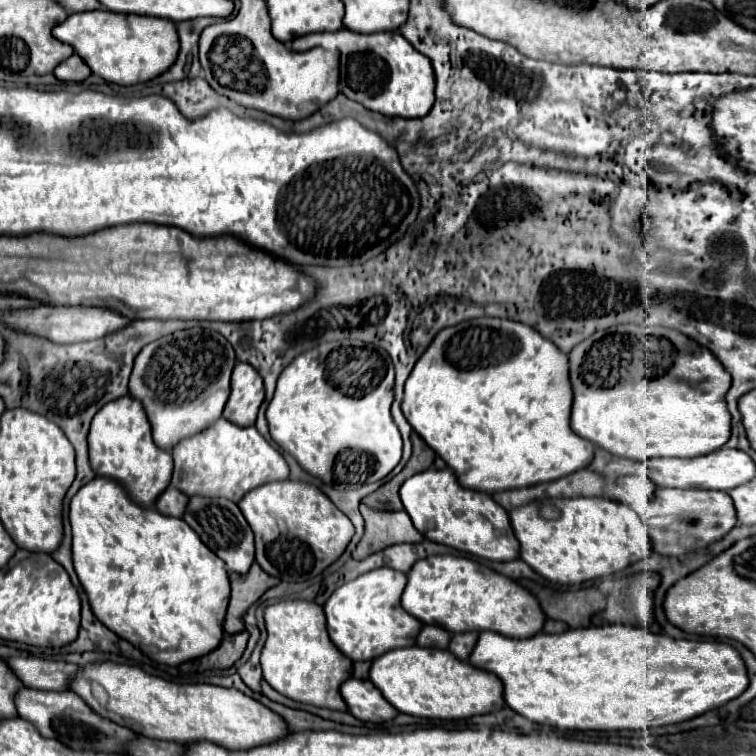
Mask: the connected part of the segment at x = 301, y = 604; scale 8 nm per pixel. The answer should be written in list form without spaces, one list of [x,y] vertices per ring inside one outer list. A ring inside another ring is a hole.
[[[286,600],[268,606],[264,616],[268,630],[260,658],[264,680],[290,700],[346,712],[348,706],[340,696],[340,684],[352,678],[352,660],[332,644],[322,606],[306,600]]]

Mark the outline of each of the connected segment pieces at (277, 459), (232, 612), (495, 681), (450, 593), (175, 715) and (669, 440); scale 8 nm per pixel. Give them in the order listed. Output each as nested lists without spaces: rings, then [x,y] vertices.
[[[224,418],[214,422],[204,432],[182,440],[174,450],[172,486],[186,496],[202,494],[206,498],[230,498],[240,502],[246,492],[276,480],[286,480],[290,468],[282,454],[272,448],[254,426],[236,426]]]
[[[256,562],[248,574],[230,574],[232,596],[228,604],[228,614],[224,630],[228,634],[238,634],[244,630],[244,614],[248,608],[272,586],[278,586],[280,580],[268,576]]]
[[[420,646],[390,650],[372,662],[370,680],[398,712],[410,716],[460,720],[504,708],[504,686],[500,678],[458,660],[448,650]]]
[[[430,556],[418,560],[408,572],[402,606],[424,624],[440,626],[450,632],[492,630],[510,638],[530,638],[542,632],[546,614],[534,594],[514,580],[464,556]]]
[[[114,662],[84,666],[70,690],[86,698],[86,704],[104,718],[154,740],[174,740],[178,744],[206,740],[226,750],[244,750],[266,742],[278,742],[280,736],[286,738],[286,732],[290,734],[278,714],[240,690],[212,684],[174,684],[150,676],[136,666]]]
[[[626,324],[626,326],[614,326],[608,332],[596,332],[588,340],[580,342],[572,352],[570,352],[570,382],[574,388],[574,406],[572,406],[572,430],[594,442],[596,446],[608,450],[614,456],[620,458],[632,458],[632,460],[650,460],[658,456],[678,456],[678,458],[694,458],[694,456],[704,456],[708,452],[718,450],[724,446],[730,438],[730,412],[726,410],[724,396],[730,388],[730,374],[724,370],[724,366],[706,350],[704,346],[698,346],[698,342],[686,338],[682,332],[662,328],[662,326],[638,326],[638,324]]]

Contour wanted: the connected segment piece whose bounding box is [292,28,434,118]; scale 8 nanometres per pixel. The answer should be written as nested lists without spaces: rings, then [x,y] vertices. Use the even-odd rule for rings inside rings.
[[[348,28],[338,32],[306,34],[294,40],[292,48],[296,52],[306,52],[310,48],[336,48],[340,50],[340,90],[354,102],[368,110],[380,112],[384,116],[400,118],[420,118],[426,116],[434,106],[434,70],[432,62],[420,54],[400,32],[374,32],[358,34]]]

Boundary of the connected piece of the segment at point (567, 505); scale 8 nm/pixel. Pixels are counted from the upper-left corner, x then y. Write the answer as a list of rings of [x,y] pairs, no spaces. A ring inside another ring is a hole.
[[[600,496],[600,498],[558,498],[558,500],[552,500],[552,506],[556,508],[554,518],[542,514],[544,504],[550,504],[550,502],[546,500],[546,502],[532,502],[532,504],[520,506],[510,512],[510,520],[512,520],[514,534],[520,542],[520,558],[532,570],[536,570],[540,576],[548,578],[550,582],[582,584],[586,580],[594,580],[594,578],[624,570],[626,566],[652,556],[652,540],[648,534],[648,526],[642,524],[638,514],[630,506],[626,506],[618,500],[612,500],[606,496]]]

